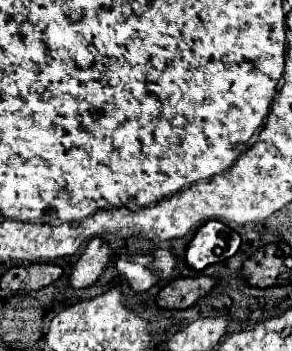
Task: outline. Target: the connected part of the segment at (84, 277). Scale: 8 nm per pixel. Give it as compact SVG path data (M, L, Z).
M94 238L88 242L86 250L82 252L82 256L78 258L78 262L72 268L72 274L68 278L72 288L86 288L92 286L98 276L102 274L102 270L106 268L110 258L110 248L100 240Z

